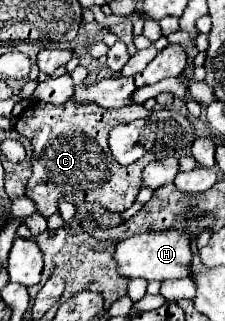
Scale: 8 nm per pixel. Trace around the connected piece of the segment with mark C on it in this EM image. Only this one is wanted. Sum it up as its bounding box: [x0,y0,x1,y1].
[17,102,161,218]

